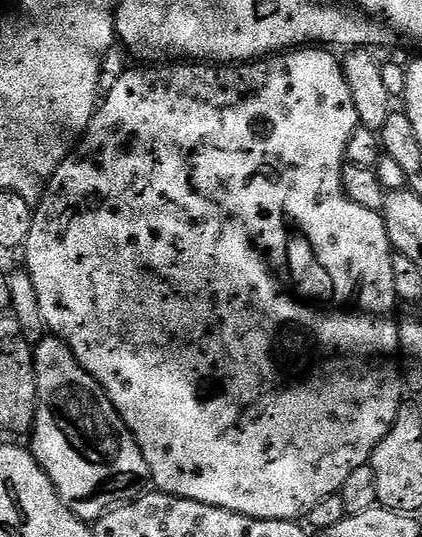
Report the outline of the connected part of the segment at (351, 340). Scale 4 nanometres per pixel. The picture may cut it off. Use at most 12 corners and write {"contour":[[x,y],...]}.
{"contour":[[344,65],[129,67],[22,249],[171,496],[406,396]]}

